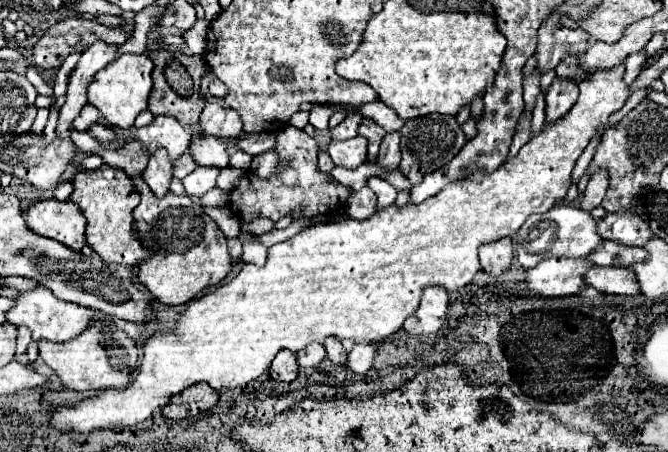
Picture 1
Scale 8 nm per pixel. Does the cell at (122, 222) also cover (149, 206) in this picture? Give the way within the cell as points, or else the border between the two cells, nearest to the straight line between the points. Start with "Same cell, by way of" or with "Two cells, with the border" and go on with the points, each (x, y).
Two cells, with the border (130, 178), (136, 192), (140, 195), (140, 203), (133, 211), (133, 231), (139, 243), (142, 243), (142, 246), (147, 248), (149, 253)

